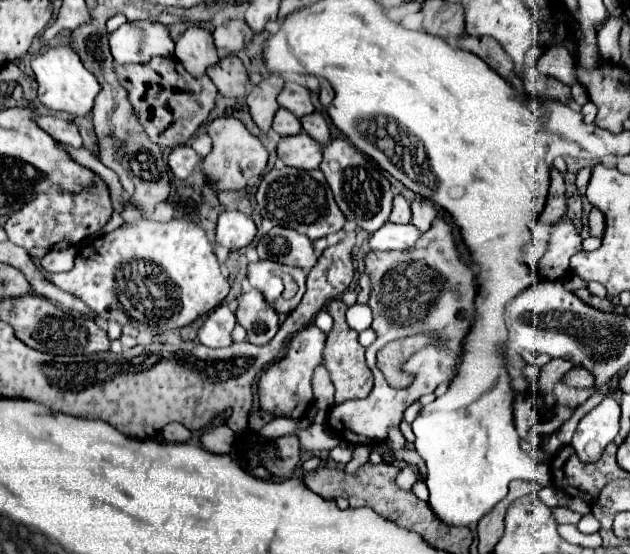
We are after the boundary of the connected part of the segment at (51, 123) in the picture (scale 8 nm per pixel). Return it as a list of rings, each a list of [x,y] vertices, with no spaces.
[[[40,116],[36,120],[36,124],[48,132],[52,138],[56,138],[58,142],[62,144],[68,144],[72,148],[82,148],[82,138],[78,134],[78,128],[74,122],[66,122],[66,120],[60,120],[60,118],[54,118],[54,116]]]

